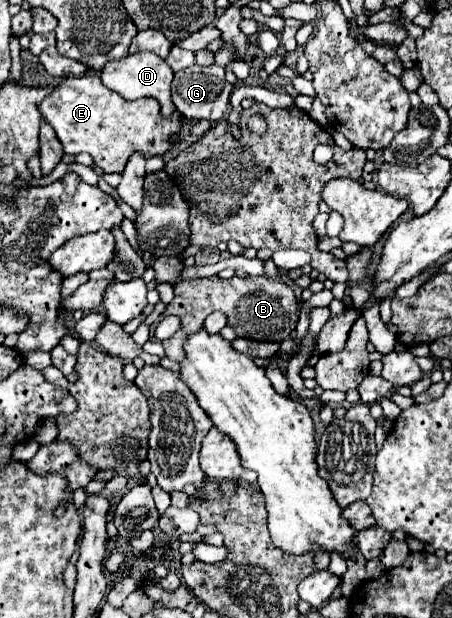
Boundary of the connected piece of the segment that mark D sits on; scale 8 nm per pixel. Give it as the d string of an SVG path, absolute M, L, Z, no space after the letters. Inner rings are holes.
M137 52L129 54L123 60L113 60L105 64L101 70L101 80L107 88L113 88L115 92L123 96L125 100L136 100L143 97L155 98L161 104L161 114L169 118L177 108L171 98L171 82L173 82L173 70L167 66L163 58L159 58L153 52Z

